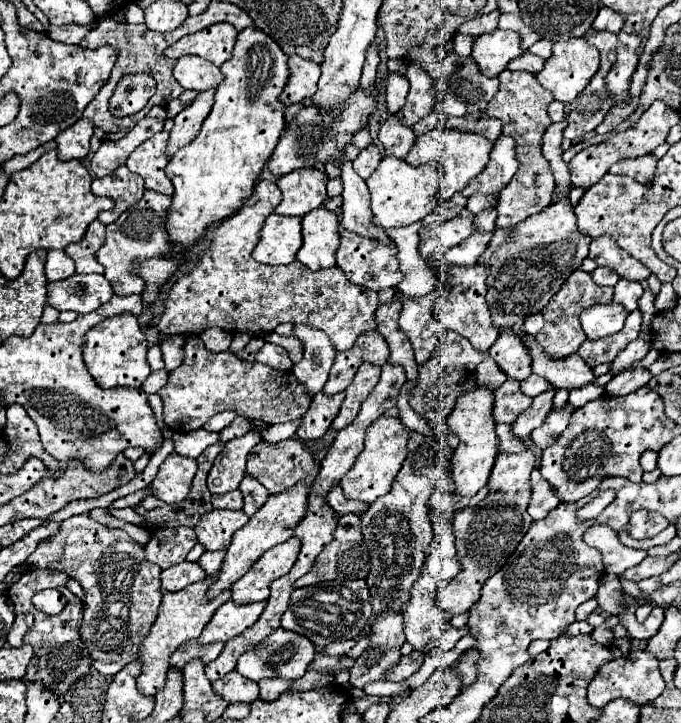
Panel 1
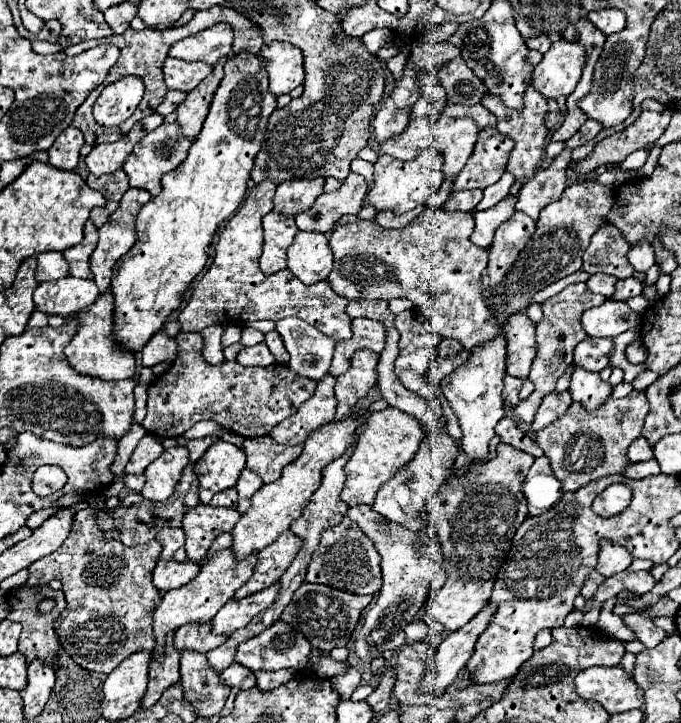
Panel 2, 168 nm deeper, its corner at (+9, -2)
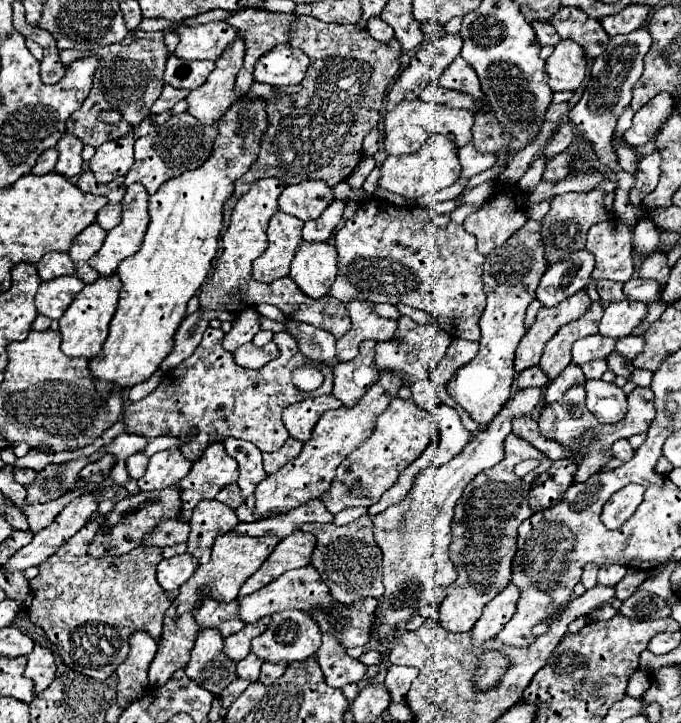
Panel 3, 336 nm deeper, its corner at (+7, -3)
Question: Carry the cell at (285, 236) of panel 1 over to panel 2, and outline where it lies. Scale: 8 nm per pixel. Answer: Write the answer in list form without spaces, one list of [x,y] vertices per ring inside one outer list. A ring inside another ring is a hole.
[[[269,212],[263,216],[263,254],[259,258],[259,268],[265,274],[275,274],[287,266],[287,248],[293,242],[293,236],[297,232],[297,224],[293,216],[283,216]]]

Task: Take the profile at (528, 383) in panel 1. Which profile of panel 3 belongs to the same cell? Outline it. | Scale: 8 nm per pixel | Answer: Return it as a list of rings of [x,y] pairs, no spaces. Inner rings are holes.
[[[527,387],[517,391],[505,407],[495,415],[495,419],[463,447],[463,451],[445,465],[427,467],[419,471],[409,489],[407,497],[373,517],[375,543],[383,551],[383,585],[385,595],[379,605],[379,627],[375,637],[385,637],[403,621],[411,619],[411,613],[425,605],[441,605],[445,599],[445,589],[457,579],[455,565],[449,559],[451,543],[451,519],[457,501],[469,481],[481,471],[493,467],[503,459],[503,441],[509,435],[511,419],[529,415],[541,403],[543,389]]]

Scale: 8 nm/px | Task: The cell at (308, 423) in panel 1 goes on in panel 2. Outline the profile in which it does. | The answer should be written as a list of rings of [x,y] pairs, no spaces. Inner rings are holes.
[[[325,376],[317,382],[315,394],[299,406],[299,410],[285,418],[271,430],[271,438],[277,444],[303,444],[311,432],[321,428],[327,422],[333,422],[335,416],[335,394],[333,394],[335,378]]]

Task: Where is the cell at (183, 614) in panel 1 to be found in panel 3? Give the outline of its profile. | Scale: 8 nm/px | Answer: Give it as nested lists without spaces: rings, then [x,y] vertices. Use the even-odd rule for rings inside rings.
[[[227,531],[221,533],[211,549],[211,561],[205,565],[199,565],[195,569],[195,573],[191,575],[191,579],[187,579],[181,587],[179,587],[179,597],[177,597],[177,611],[185,613],[185,611],[195,611],[201,603],[199,599],[199,591],[203,585],[211,587],[211,599],[221,599],[221,601],[233,601],[237,599],[237,593],[241,589],[241,585],[245,583],[245,579],[249,579],[261,565],[263,561],[271,555],[271,551],[275,549],[275,545],[281,539],[275,533],[265,533],[261,537],[251,537],[251,535],[237,535],[235,531]]]

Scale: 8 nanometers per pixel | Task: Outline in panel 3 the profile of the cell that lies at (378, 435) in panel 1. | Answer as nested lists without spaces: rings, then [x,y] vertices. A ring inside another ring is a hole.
[[[393,397],[389,407],[377,417],[373,435],[355,451],[347,455],[347,459],[337,467],[337,473],[331,481],[331,487],[321,495],[323,505],[329,513],[339,513],[345,507],[365,505],[371,507],[379,501],[379,497],[397,483],[399,475],[425,451],[433,437],[439,435],[435,417],[425,409],[417,407],[413,399]]]

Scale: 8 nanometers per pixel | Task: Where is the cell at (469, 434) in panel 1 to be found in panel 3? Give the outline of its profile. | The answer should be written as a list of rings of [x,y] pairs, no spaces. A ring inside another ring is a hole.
[[[531,221],[521,227],[503,247],[497,247],[485,257],[483,269],[483,291],[487,295],[487,307],[481,317],[481,341],[479,353],[473,361],[461,367],[455,377],[447,385],[447,393],[463,407],[467,413],[485,427],[507,403],[511,397],[511,385],[515,379],[513,359],[515,349],[525,329],[525,309],[535,299],[535,289],[539,285],[541,275],[547,269],[545,249],[541,245],[541,223]]]

